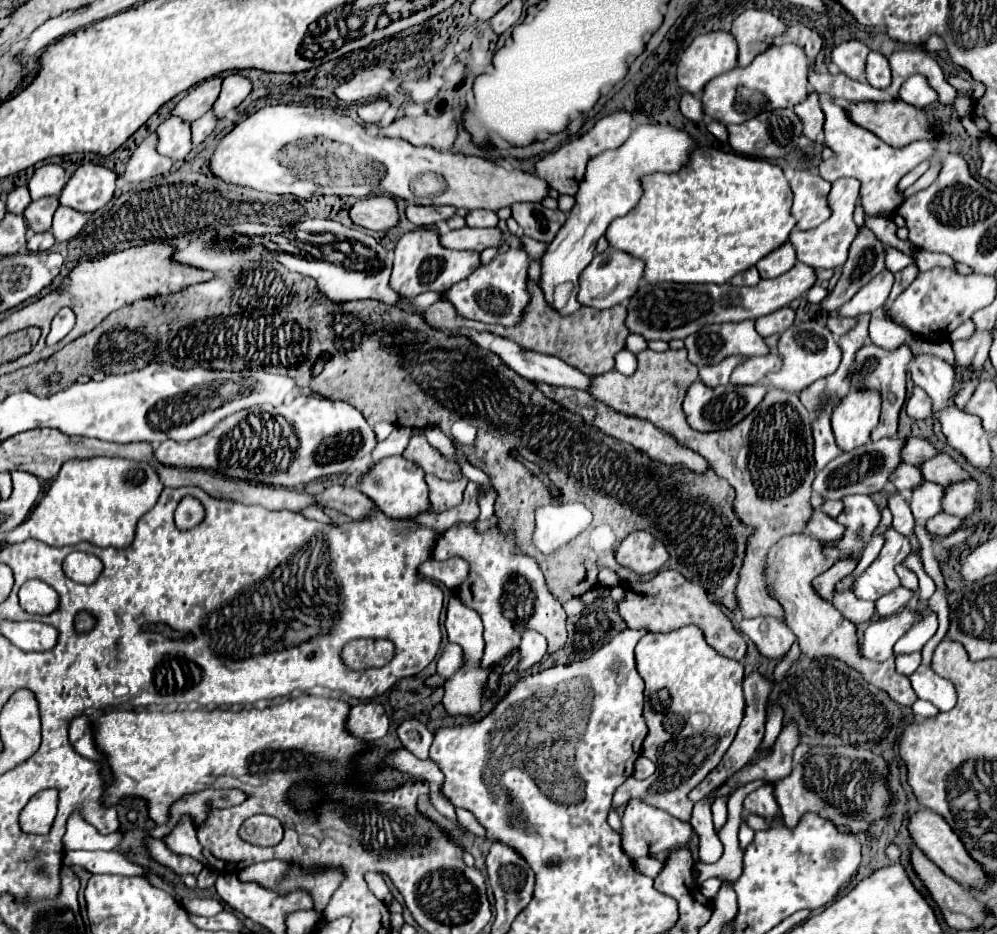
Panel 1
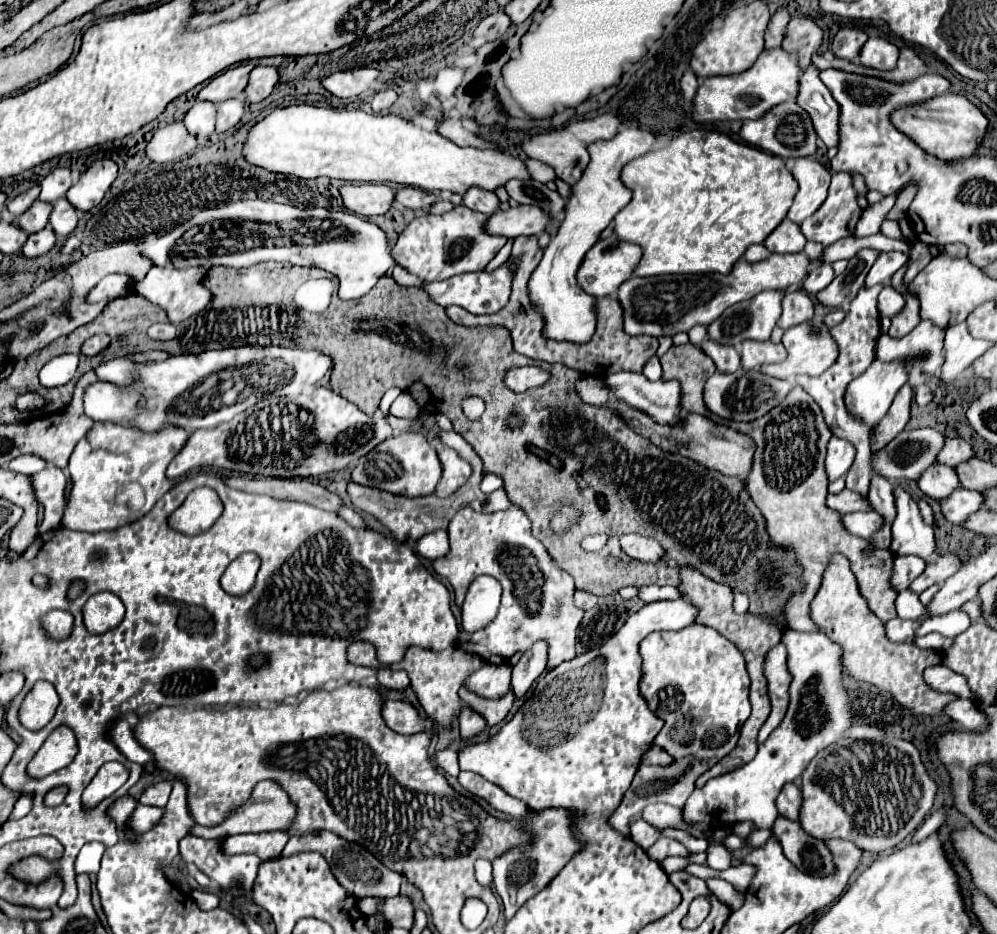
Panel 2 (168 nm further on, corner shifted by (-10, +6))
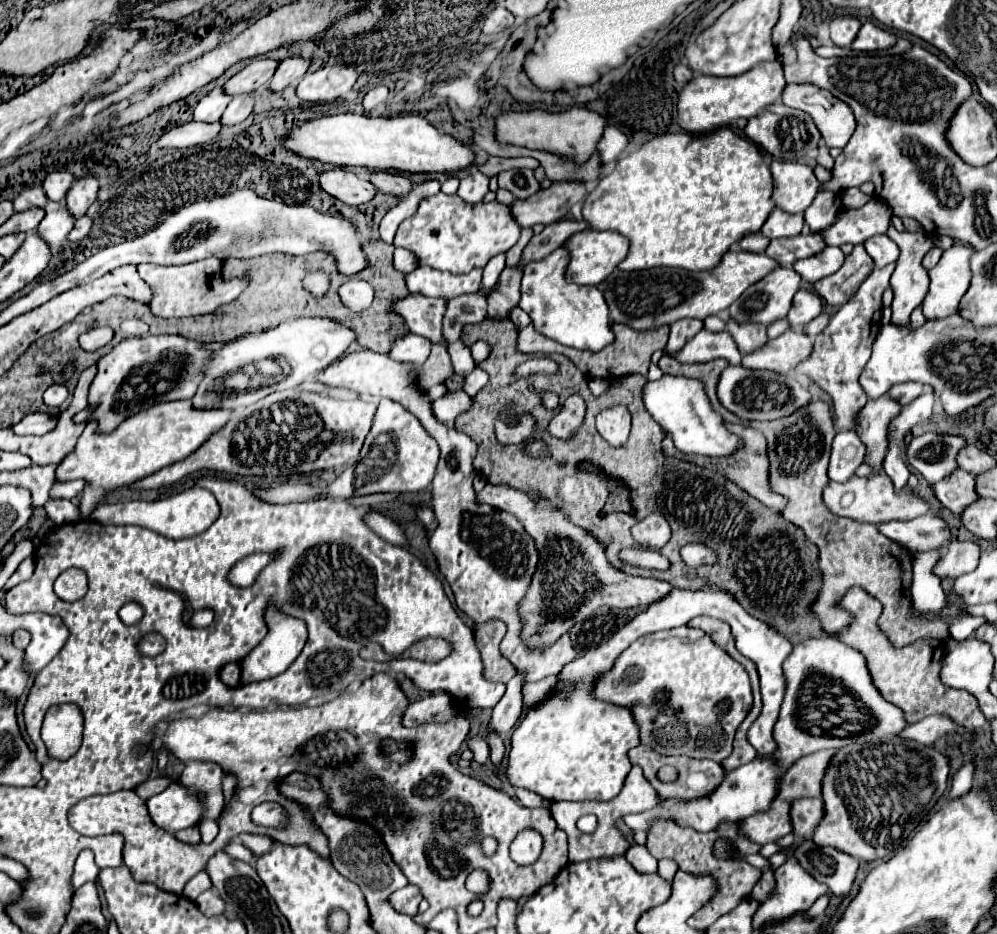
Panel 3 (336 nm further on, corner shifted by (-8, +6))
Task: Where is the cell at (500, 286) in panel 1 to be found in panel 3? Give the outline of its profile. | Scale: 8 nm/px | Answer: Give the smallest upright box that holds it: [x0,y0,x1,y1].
[406,266,482,300]

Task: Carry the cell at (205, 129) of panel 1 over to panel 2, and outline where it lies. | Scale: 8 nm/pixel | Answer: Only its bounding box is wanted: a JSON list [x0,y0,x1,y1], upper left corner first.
[216,100,246,132]

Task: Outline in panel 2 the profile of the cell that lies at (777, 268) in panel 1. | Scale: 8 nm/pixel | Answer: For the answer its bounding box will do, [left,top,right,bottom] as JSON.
[764,218,806,254]

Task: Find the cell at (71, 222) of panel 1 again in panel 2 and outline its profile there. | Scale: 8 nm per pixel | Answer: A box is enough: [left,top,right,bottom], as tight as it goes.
[50,198,78,236]

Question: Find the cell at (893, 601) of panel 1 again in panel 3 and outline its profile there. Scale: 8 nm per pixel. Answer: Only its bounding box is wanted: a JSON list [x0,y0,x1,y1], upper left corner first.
[934,542,980,578]

